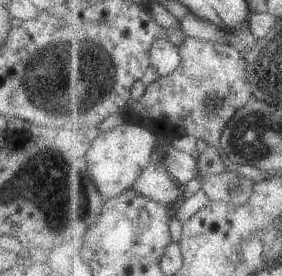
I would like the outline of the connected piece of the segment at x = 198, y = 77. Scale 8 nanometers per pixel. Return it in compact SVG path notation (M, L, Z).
M185 37L183 42L180 44L180 55L181 55L181 64L175 72L172 72L170 75L165 75L164 77L159 76L159 78L152 83L149 83L146 86L145 92L140 99L133 101L130 99L128 106L126 108L125 118L130 121L135 121L138 125L148 126L156 135L163 136L167 140L175 140L185 135L193 136L197 141L199 139L205 139L209 145L214 145L216 148L219 147L219 138L224 132L224 128L227 127L228 122L231 120L232 116L240 110L241 107L244 107L251 100L251 83L248 79L248 60L244 55L243 50L239 47L237 42L228 42L226 43L217 43L216 41L207 41L205 39L200 39L199 37Z

